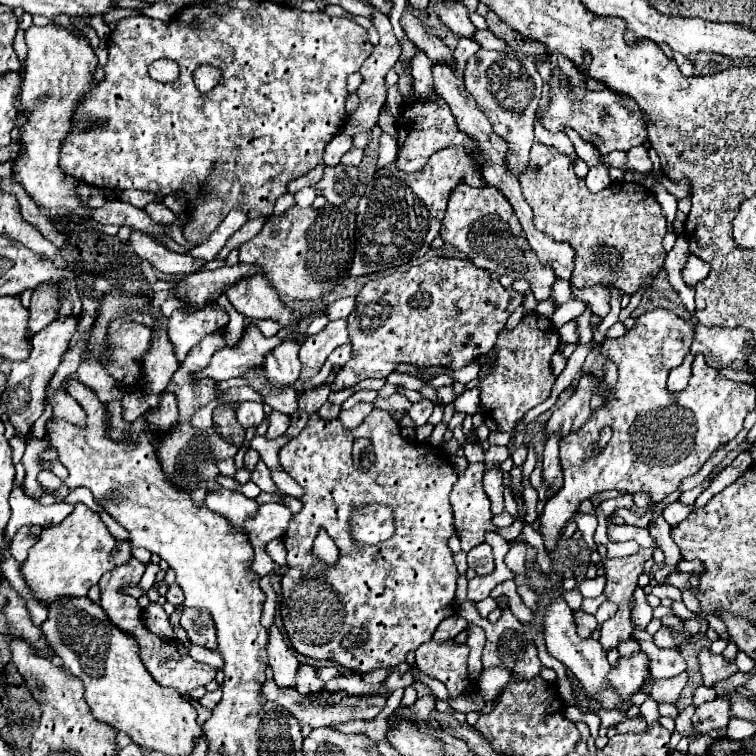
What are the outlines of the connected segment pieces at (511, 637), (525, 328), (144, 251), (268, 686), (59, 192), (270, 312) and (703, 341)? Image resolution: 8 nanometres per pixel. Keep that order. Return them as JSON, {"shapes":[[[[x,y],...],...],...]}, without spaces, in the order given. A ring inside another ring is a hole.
{"shapes":[[[[506,608],[496,624],[492,624],[488,618],[482,618],[480,626],[486,632],[486,646],[482,652],[484,668],[500,666],[512,670],[516,662],[522,660],[528,644],[522,622],[510,612],[510,608]]],[[[536,312],[524,314],[518,326],[512,330],[502,328],[498,334],[498,344],[492,348],[498,358],[492,364],[488,362],[488,354],[476,358],[476,362],[480,364],[480,374],[478,374],[480,412],[484,416],[492,416],[494,422],[500,426],[500,430],[510,432],[514,424],[530,408],[548,400],[552,386],[556,382],[556,376],[552,374],[550,358],[558,350],[558,346],[560,346],[558,330],[548,318]]],[[[132,230],[128,244],[138,258],[148,260],[158,272],[164,274],[192,274],[204,264],[204,260],[190,254],[178,254],[168,250],[160,240],[142,230]]],[[[266,680],[262,686],[262,692],[266,696],[266,700],[272,700],[276,704],[280,704],[282,708],[286,708],[300,724],[310,724],[312,728],[322,728],[322,726],[332,726],[336,722],[346,722],[348,718],[360,718],[360,720],[368,720],[368,718],[376,718],[378,712],[384,708],[386,704],[386,696],[350,696],[346,692],[320,692],[320,694],[312,694],[312,696],[302,696],[296,688],[280,688],[276,686],[274,680]]],[[[54,22],[42,28],[30,26],[26,30],[26,44],[28,56],[24,62],[20,94],[20,106],[28,114],[28,124],[22,126],[22,142],[26,150],[14,162],[14,180],[24,186],[32,200],[44,208],[52,220],[76,224],[76,220],[72,220],[68,214],[72,212],[84,216],[84,208],[76,196],[78,182],[60,170],[58,154],[60,144],[70,132],[78,100],[92,88],[90,80],[98,66],[98,56],[94,54],[88,38],[82,36],[76,28],[64,28]],[[44,94],[48,94],[48,100],[44,104],[36,104],[36,100]]],[[[254,274],[238,280],[236,284],[230,284],[226,288],[226,296],[232,306],[248,318],[270,318],[280,322],[282,328],[292,328],[292,324],[298,322],[292,310],[282,304],[280,296],[276,296],[276,290],[272,290],[272,286],[264,282],[262,274]]],[[[694,324],[692,354],[704,354],[712,368],[742,368],[746,366],[746,354],[742,350],[752,344],[752,336],[744,328],[720,328]]]]}

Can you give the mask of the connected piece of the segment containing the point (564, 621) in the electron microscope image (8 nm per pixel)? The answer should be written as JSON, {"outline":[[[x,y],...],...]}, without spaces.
{"outline":[[[554,598],[552,604],[548,606],[546,618],[544,618],[544,636],[546,636],[546,648],[548,652],[558,658],[570,672],[574,672],[574,676],[582,682],[582,686],[586,688],[588,696],[594,698],[604,710],[616,710],[620,706],[624,706],[622,696],[616,692],[616,688],[608,682],[608,674],[612,670],[612,666],[606,660],[606,654],[600,646],[598,640],[590,640],[590,638],[582,638],[578,634],[576,622],[574,622],[574,612],[570,610],[570,606],[564,602],[564,598]]]}

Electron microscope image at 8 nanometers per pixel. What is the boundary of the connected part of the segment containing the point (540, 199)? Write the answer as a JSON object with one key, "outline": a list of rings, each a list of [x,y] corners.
{"outline":[[[534,142],[530,150],[530,162],[520,174],[520,184],[524,198],[534,210],[536,228],[574,248],[576,268],[570,280],[576,288],[602,284],[614,286],[624,294],[636,294],[648,278],[660,272],[666,258],[662,240],[668,228],[652,190],[642,184],[612,182],[608,188],[592,194],[584,180],[576,176],[570,158],[540,142]]]}

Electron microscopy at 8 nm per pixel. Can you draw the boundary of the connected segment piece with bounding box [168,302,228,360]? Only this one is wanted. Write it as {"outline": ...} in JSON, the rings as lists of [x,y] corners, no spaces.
{"outline":[[[208,302],[204,308],[198,308],[190,314],[182,314],[180,310],[176,310],[168,320],[168,336],[176,348],[178,360],[184,360],[184,356],[206,334],[222,330],[226,324],[228,314],[216,302]]]}

